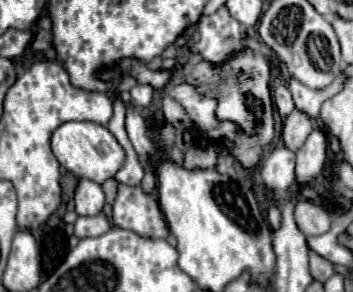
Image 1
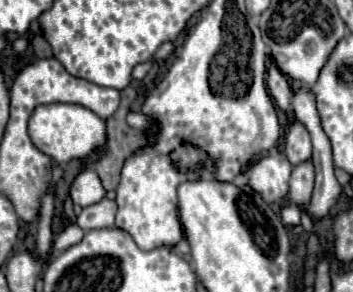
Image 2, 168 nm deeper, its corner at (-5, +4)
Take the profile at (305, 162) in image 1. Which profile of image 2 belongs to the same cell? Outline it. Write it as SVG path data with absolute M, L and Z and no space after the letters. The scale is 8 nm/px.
M311 160L293 166L291 172L291 182L289 182L289 200L295 206L303 206L309 202L311 192L313 192L313 182L315 182L315 170Z

